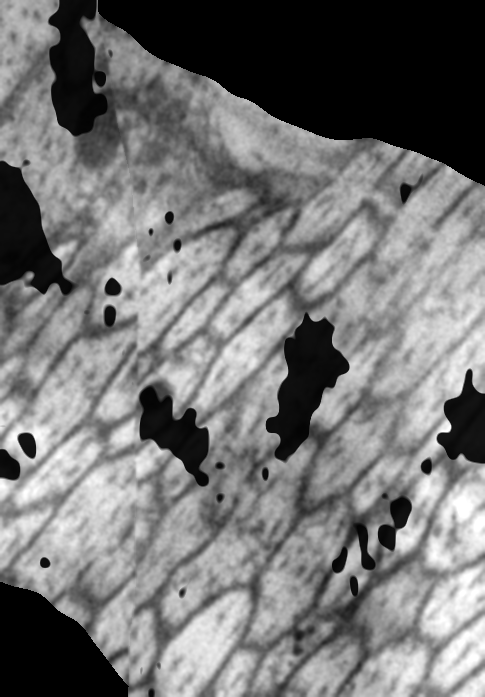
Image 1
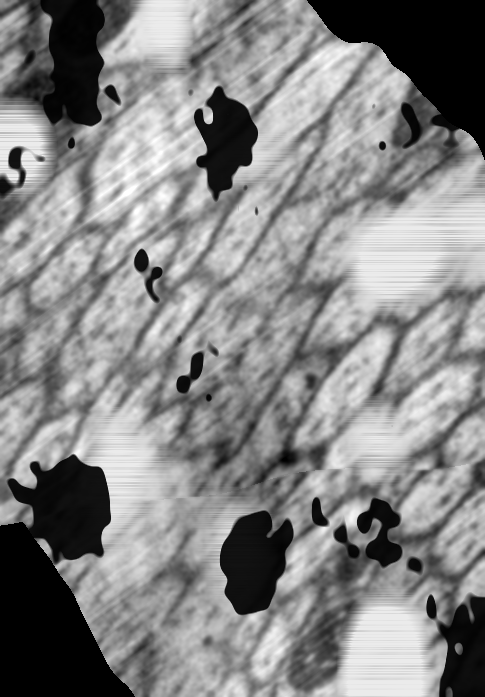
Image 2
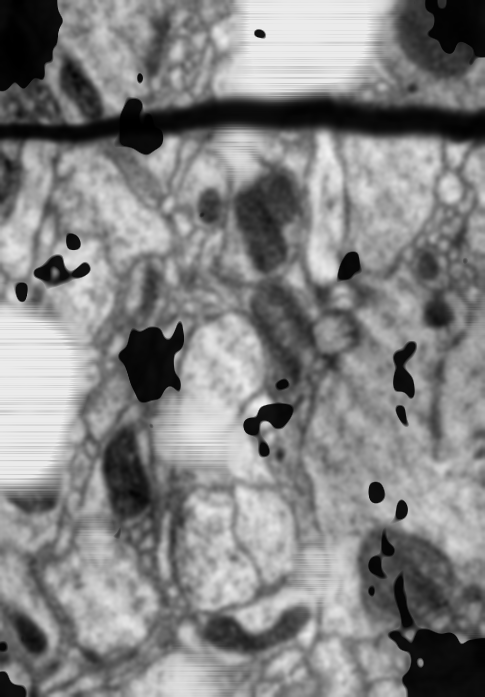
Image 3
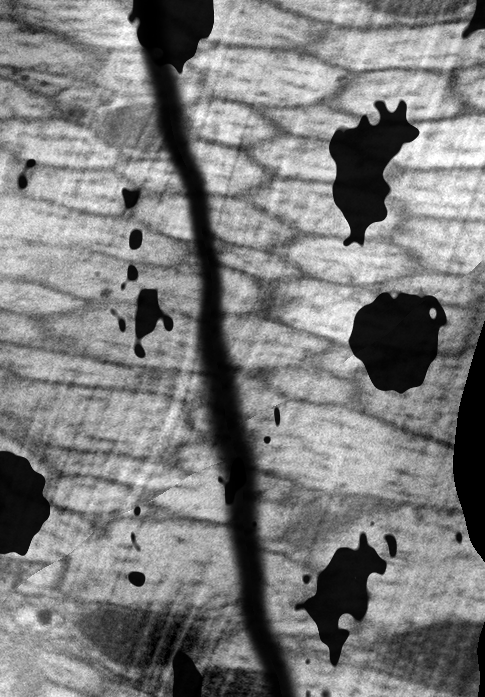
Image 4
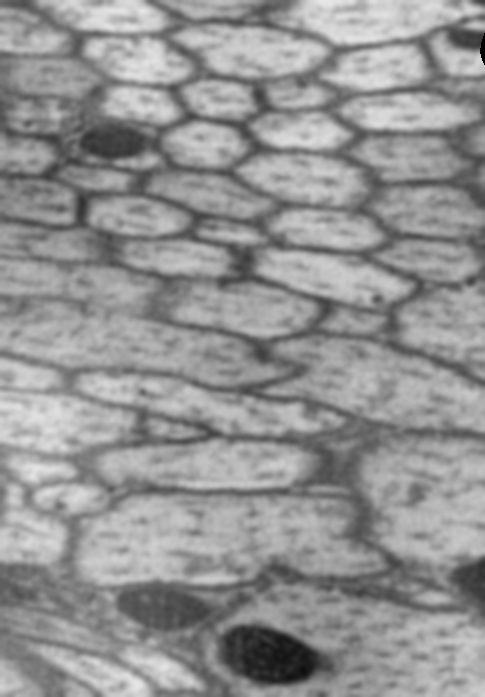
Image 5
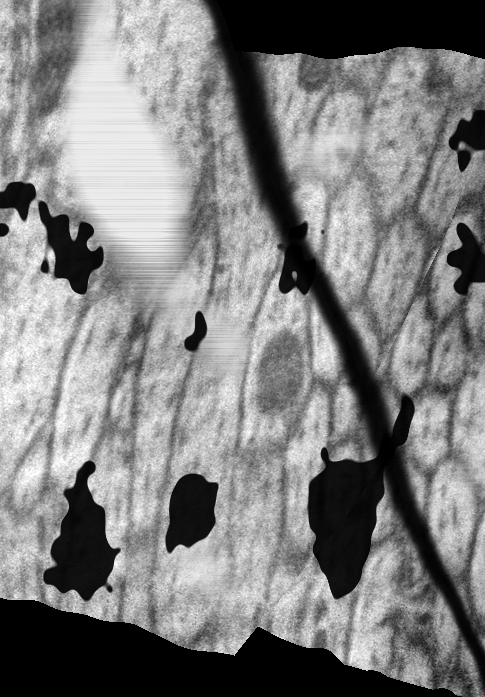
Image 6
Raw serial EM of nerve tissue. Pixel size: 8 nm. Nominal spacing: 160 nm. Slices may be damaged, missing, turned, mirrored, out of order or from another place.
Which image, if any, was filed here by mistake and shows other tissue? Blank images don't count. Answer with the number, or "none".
3

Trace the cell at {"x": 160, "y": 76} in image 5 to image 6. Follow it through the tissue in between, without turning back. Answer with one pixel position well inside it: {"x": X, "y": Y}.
{"x": 452, "y": 511}

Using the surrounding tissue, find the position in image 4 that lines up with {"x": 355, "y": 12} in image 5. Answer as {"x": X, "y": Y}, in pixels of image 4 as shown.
{"x": 335, "y": 38}

